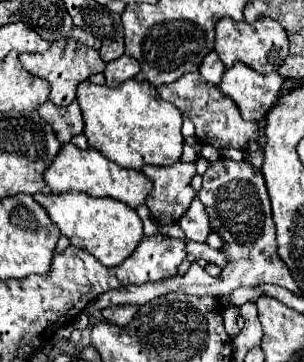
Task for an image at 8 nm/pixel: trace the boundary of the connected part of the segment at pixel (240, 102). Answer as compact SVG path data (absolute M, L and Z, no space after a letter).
M240 62L224 70L218 88L222 94L232 98L248 122L258 122L276 104L278 90L282 86L282 76L278 72L258 74Z

